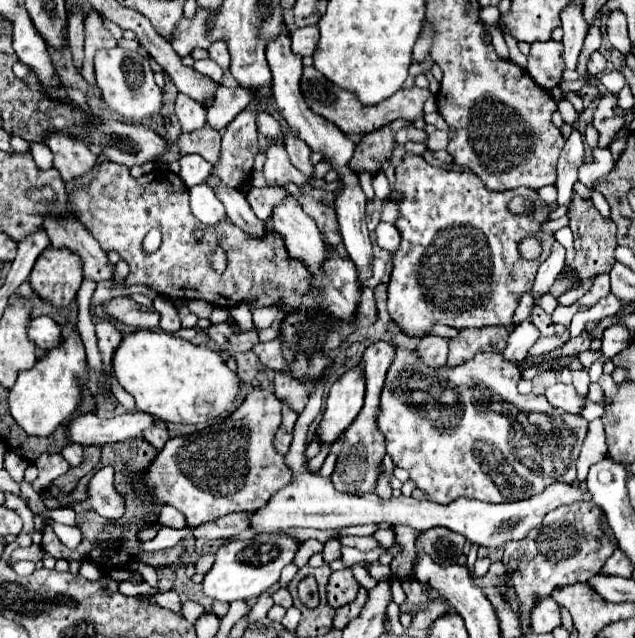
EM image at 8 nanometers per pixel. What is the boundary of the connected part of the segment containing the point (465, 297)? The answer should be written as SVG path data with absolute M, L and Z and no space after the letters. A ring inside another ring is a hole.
M407 152L395 168L395 190L401 194L397 230L401 244L393 252L393 272L387 284L387 308L391 318L405 328L407 334L419 338L433 324L445 324L451 328L485 328L503 324L511 330L511 314L515 312L519 298L531 290L537 268L549 258L555 242L553 234L543 234L541 226L549 220L549 204L537 196L537 190L515 188L509 192L487 192L483 182L475 174L443 170L427 164L423 156ZM513 196L527 196L535 202L535 212L527 216L513 216L507 204ZM527 236L541 238L542 252L539 262L527 262L521 258L517 244Z

